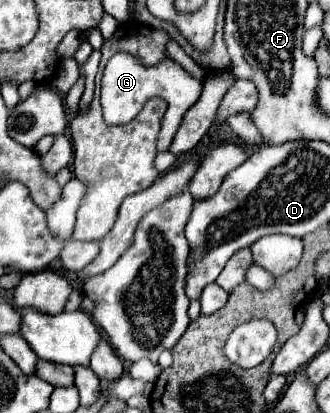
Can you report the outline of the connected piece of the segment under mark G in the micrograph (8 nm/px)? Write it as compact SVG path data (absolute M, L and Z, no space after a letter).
M119 52L115 54L103 72L103 82L101 82L101 106L103 106L103 116L109 124L127 124L131 118L137 116L137 112L145 106L145 102L153 96L165 98L169 102L167 116L161 120L161 132L157 136L157 150L165 152L169 150L175 132L181 126L183 114L199 100L203 90L203 82L187 74L175 60L167 58L159 66L143 66L141 60L129 52Z

